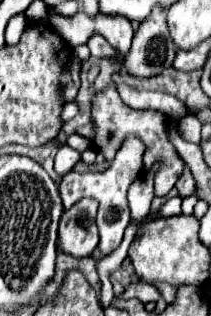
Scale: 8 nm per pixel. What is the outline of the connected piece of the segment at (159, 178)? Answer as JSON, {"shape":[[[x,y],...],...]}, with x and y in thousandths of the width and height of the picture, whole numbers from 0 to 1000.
{"shape":[[[521,269],[441,310],[441,386],[450,386],[441,456],[498,487],[507,506],[545,494],[545,481],[564,475],[573,449],[602,430],[659,430],[659,443],[678,443],[687,456],[687,538],[706,538],[735,506],[773,513],[773,532],[754,532],[754,544],[735,551],[735,614],[782,620],[829,589],[839,563],[867,544],[867,506],[782,424],[782,361],[744,348],[630,348],[592,335],[583,316],[564,310],[550,272]]]}

